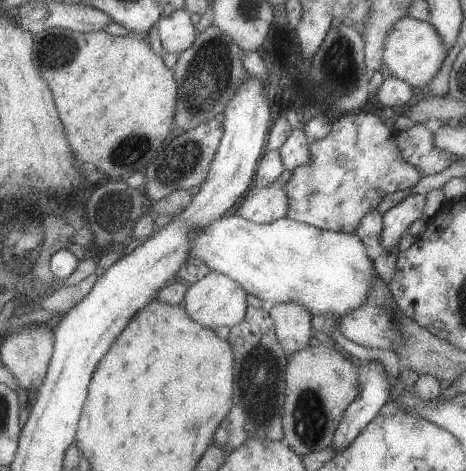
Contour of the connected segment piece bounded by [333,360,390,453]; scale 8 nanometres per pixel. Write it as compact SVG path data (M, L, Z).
M379 360L362 361L358 375L358 396L346 409L333 438L336 452L348 448L359 432L378 415L380 408L390 401L390 385L385 374L384 365Z

